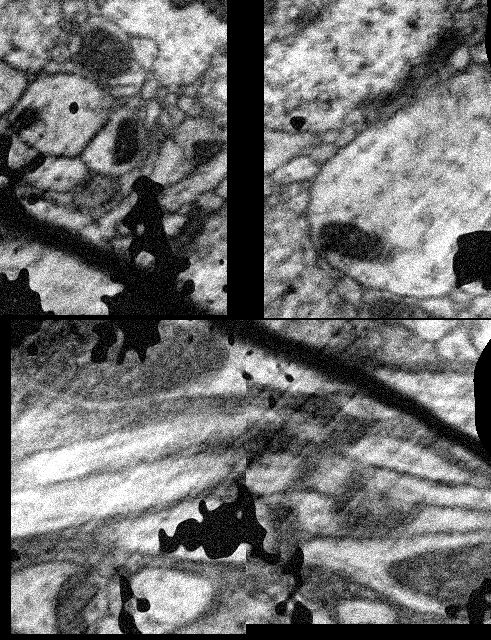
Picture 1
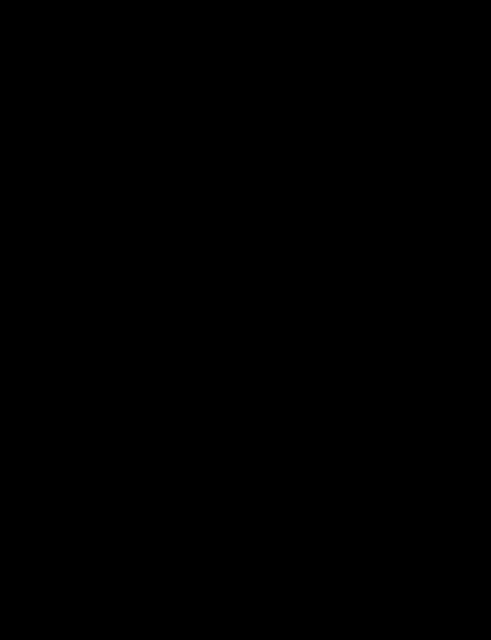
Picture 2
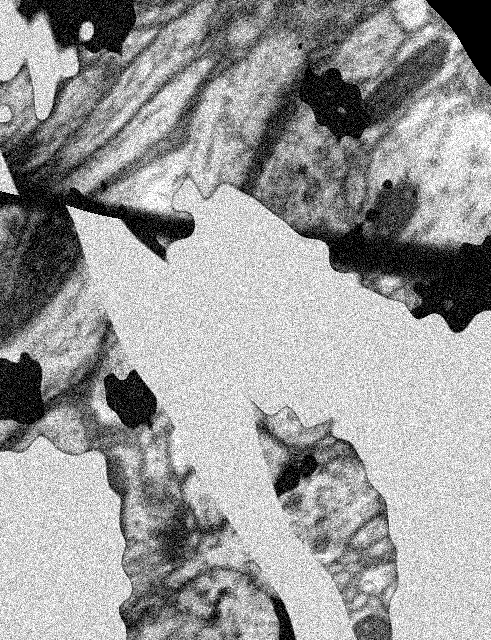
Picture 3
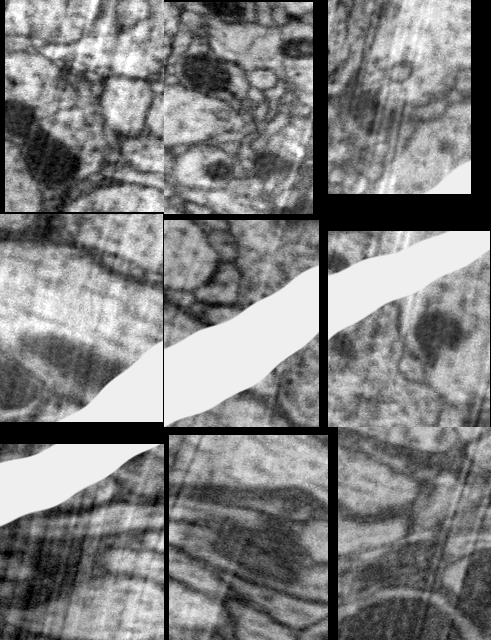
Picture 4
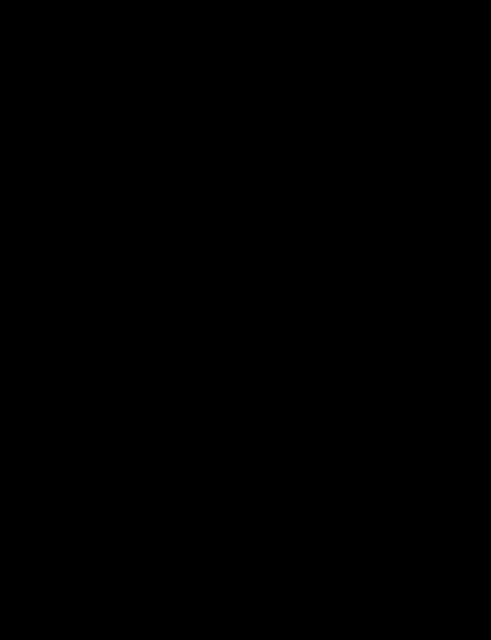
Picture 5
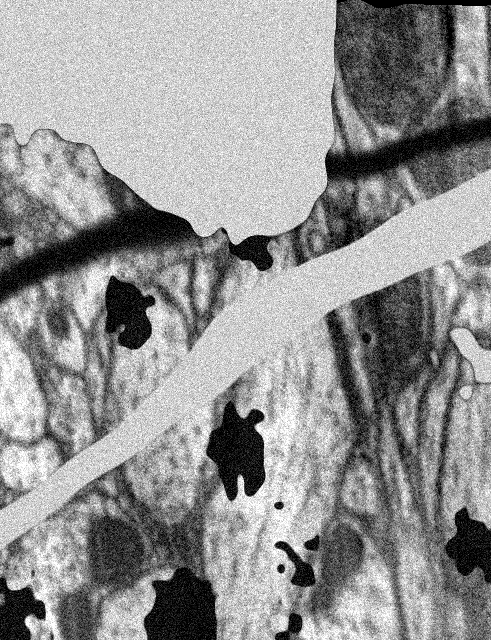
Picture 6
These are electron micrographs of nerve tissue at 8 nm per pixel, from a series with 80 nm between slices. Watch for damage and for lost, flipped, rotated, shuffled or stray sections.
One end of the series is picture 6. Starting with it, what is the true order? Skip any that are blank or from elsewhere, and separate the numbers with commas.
6, 4, 3, 1

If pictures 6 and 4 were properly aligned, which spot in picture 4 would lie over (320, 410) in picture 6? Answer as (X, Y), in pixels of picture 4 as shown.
(190, 449)

